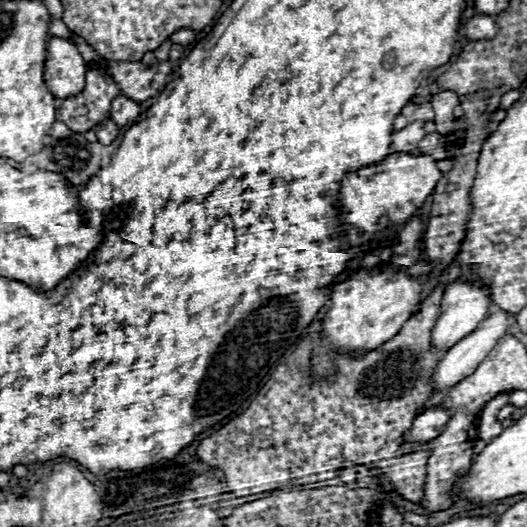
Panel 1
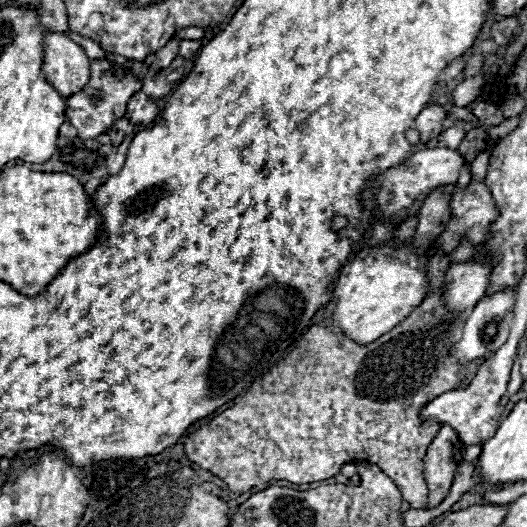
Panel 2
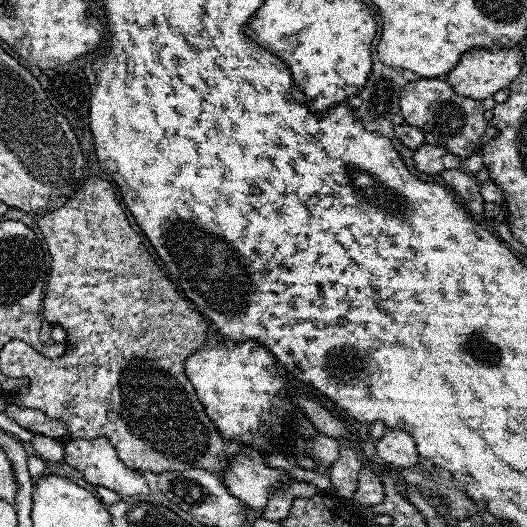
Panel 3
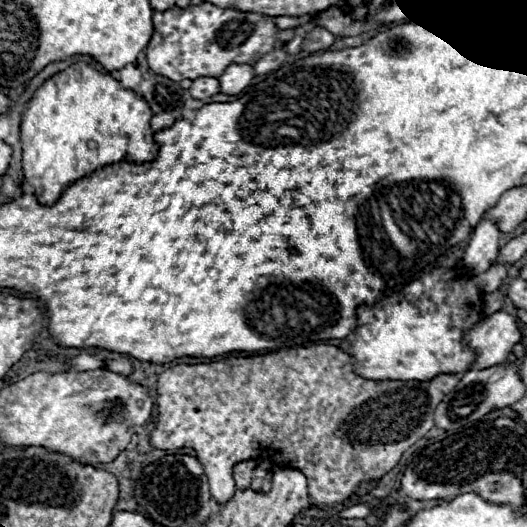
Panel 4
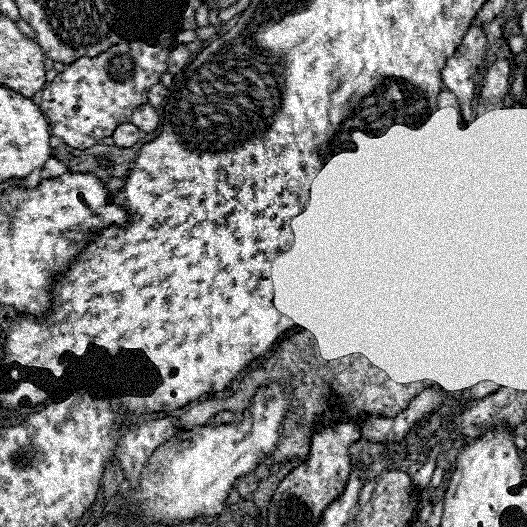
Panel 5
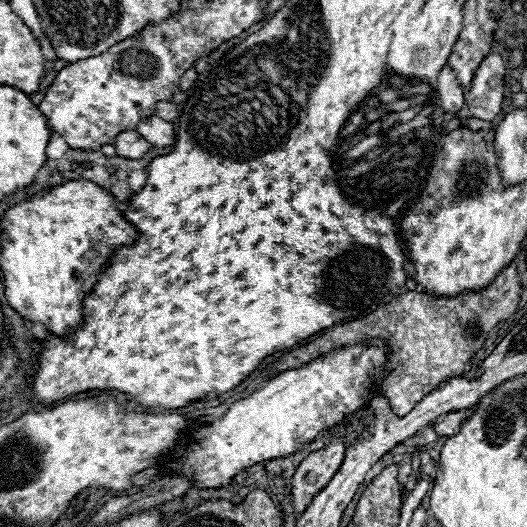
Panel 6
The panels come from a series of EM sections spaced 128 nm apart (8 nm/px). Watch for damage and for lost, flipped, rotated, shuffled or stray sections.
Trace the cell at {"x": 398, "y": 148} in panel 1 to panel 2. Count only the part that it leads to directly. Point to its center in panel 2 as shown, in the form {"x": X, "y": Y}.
{"x": 429, "y": 123}

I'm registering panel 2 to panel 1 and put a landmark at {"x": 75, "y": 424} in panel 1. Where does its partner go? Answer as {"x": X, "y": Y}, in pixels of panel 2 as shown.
{"x": 65, "y": 423}

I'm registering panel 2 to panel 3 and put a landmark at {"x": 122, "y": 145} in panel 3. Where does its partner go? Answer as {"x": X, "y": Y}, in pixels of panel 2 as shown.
{"x": 158, "y": 415}

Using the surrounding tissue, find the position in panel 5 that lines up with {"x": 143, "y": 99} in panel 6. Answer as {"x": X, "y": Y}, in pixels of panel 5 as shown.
{"x": 133, "y": 93}

